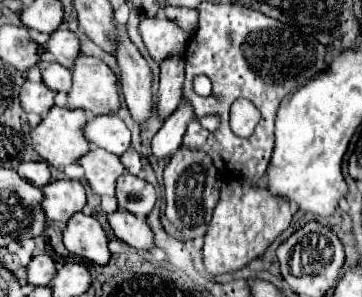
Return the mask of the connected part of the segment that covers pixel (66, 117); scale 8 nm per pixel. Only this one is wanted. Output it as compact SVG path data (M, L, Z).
M52 106L42 122L32 128L32 146L44 162L62 170L90 150L88 140L82 138L84 120L88 120L84 110Z

